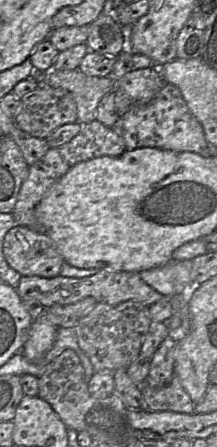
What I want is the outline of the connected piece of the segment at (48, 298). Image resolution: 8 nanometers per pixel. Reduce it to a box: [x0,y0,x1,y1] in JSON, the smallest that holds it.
[16,270,165,308]

